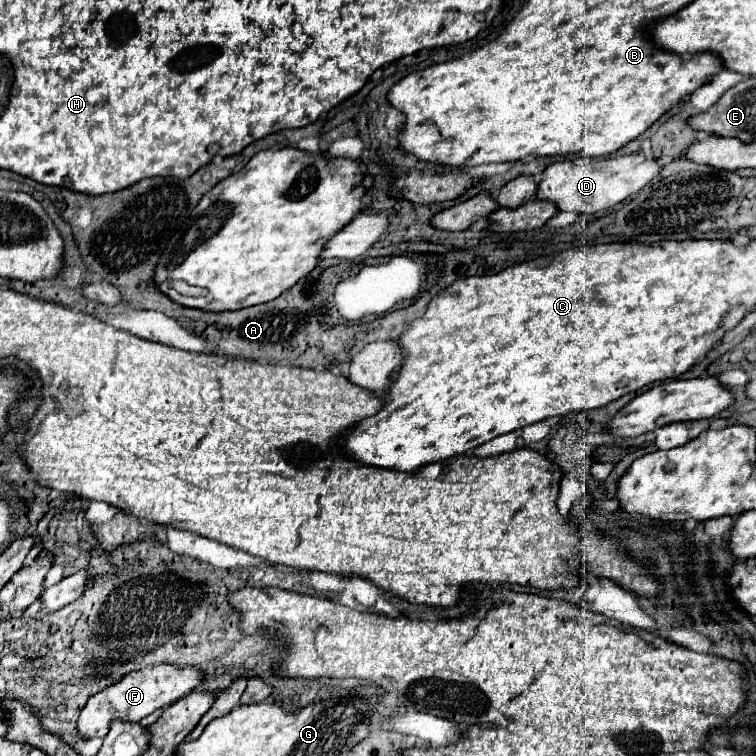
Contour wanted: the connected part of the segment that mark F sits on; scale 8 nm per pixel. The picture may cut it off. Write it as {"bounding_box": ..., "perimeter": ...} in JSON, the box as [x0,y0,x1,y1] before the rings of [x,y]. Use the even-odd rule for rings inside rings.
{"bounding_box":[78,663,204,739],"perimeter":[[[162,663],[162,665],[152,665],[152,667],[132,671],[132,673],[124,675],[118,683],[98,691],[96,695],[92,695],[88,699],[88,703],[84,705],[80,719],[78,719],[78,731],[84,739],[106,737],[112,719],[140,721],[142,717],[150,715],[158,707],[170,705],[176,699],[188,695],[188,691],[194,691],[202,681],[204,681],[204,671],[200,671],[198,667],[192,667],[192,665],[178,667],[174,663]]]}

